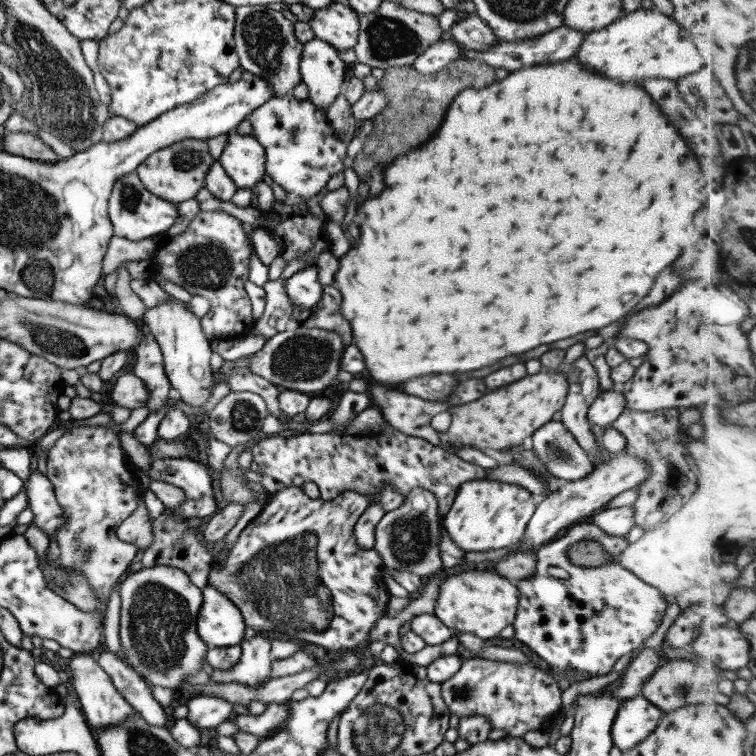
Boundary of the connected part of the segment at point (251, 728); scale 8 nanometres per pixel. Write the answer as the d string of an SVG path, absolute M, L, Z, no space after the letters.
M286 702L279 704L267 704L266 710L259 716L250 716L242 710L238 710L235 714L227 719L239 731L249 732L261 739L273 733L284 722L286 718Z

